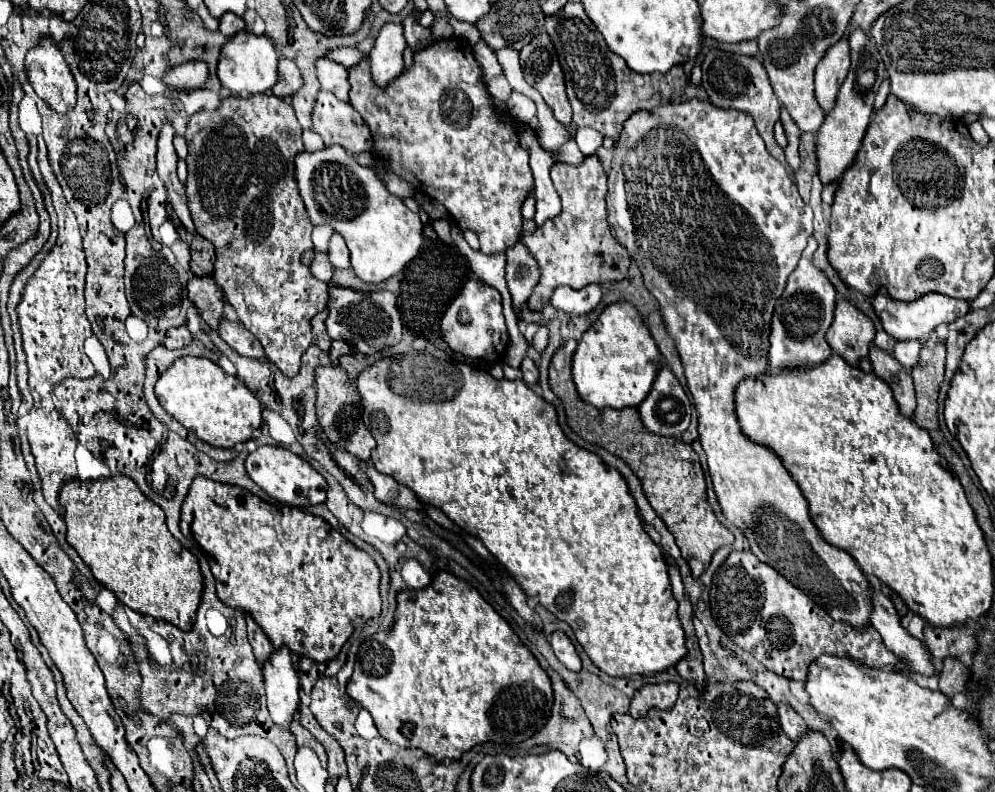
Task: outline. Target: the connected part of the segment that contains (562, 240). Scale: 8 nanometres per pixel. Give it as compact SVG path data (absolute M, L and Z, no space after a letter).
M597 155L587 157L579 167L555 163L551 169L551 179L561 197L561 213L539 225L533 233L523 233L519 239L537 259L541 269L539 285L527 301L531 311L541 311L551 301L551 295L559 285L581 289L591 283L621 281L627 277L631 263L629 253L613 239L607 225L607 173Z

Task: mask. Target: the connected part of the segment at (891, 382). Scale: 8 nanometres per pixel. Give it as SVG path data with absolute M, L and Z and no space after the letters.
M877 347L871 349L869 359L871 359L873 371L891 387L901 415L913 419L915 391L913 391L911 375L905 371L905 367L901 367L901 363L897 363L897 359L893 359L889 353L885 353Z

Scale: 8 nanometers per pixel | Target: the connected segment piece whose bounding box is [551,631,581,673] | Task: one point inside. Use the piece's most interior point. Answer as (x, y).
(563, 648)

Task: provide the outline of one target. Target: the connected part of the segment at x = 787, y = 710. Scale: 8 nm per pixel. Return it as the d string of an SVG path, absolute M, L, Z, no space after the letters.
M779 705L779 723L781 723L783 733L785 733L793 743L797 743L797 741L807 733L805 721L803 721L791 707Z

